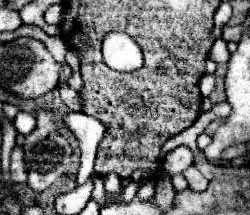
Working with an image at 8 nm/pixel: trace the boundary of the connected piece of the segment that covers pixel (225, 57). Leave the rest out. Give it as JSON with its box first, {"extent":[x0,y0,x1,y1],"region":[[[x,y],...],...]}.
{"extent":[209,38,230,63],"region":[[[222,38],[216,39],[209,51],[209,58],[216,63],[220,63],[220,61],[227,63],[230,59],[230,53],[226,45],[227,43]]]}

